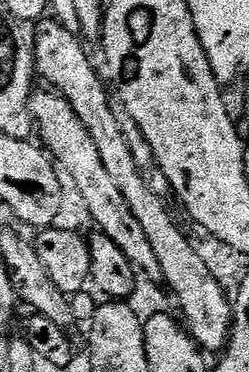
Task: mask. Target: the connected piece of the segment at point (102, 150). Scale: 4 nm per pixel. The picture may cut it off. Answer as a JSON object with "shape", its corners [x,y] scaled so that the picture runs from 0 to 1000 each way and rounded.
{"shape":[[[169,51],[145,59],[137,78],[149,81],[124,89],[124,118],[145,204],[161,215],[169,207],[201,242],[241,250],[269,277],[285,277],[333,341],[349,341],[365,374],[382,374],[382,398],[398,403],[398,427],[414,427],[414,452],[430,457],[430,470],[446,470],[462,503],[494,513],[494,535],[510,535],[526,578],[558,589],[606,667],[622,672],[622,696],[639,696],[647,720],[647,755],[695,798],[711,796],[711,820],[743,849],[735,863],[763,906],[827,946],[892,946],[916,927],[936,871],[936,820],[920,793],[880,772],[847,728],[831,728],[815,696],[799,696],[787,656],[727,629],[707,589],[663,554],[667,543],[622,524],[622,513],[606,513],[598,487],[558,460],[542,417],[526,417],[526,395],[510,395],[510,374],[494,374],[486,360],[478,320],[462,320],[458,274],[438,272],[438,250],[353,137],[337,132],[345,124],[329,102],[269,83],[269,73],[241,67],[225,51]]]}

